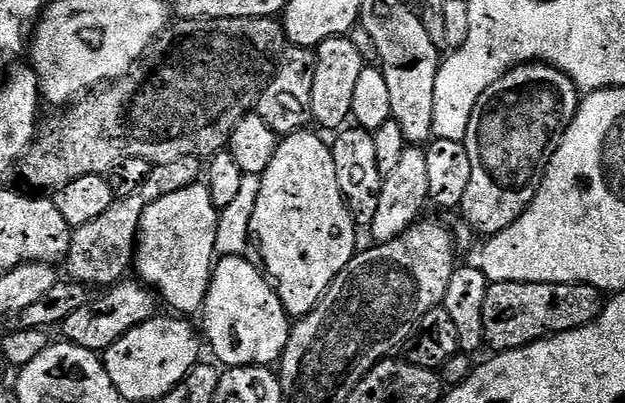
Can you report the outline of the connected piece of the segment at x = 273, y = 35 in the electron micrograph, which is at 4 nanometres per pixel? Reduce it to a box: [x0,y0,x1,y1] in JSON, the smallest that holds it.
[18,16,286,190]

